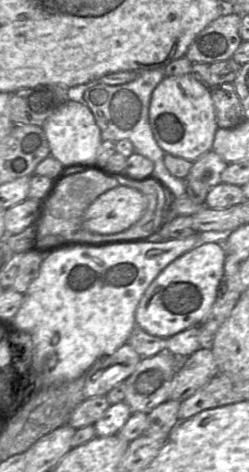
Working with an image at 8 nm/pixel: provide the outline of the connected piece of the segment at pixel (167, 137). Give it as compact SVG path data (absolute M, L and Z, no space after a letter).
M190 74L164 77L152 92L149 122L156 142L166 154L194 162L212 150L218 129L211 88Z

